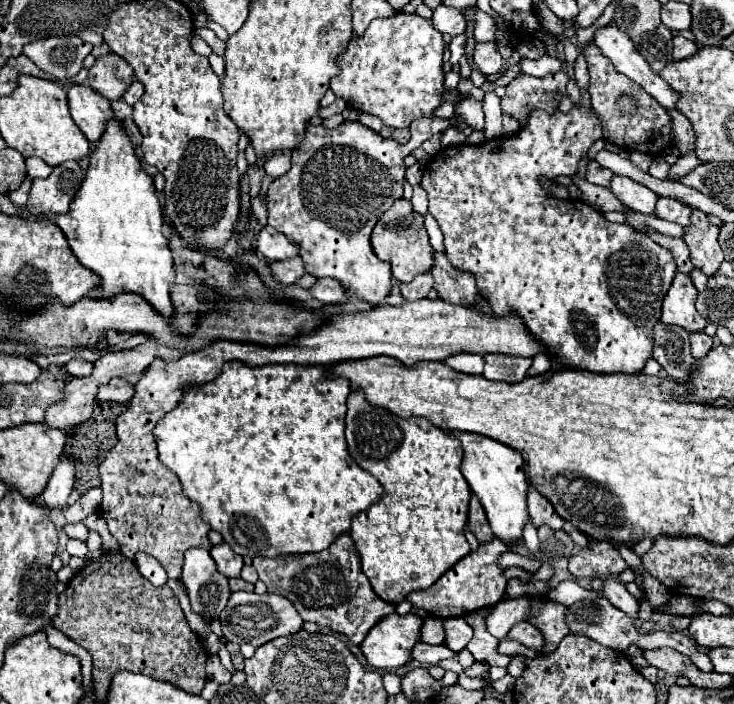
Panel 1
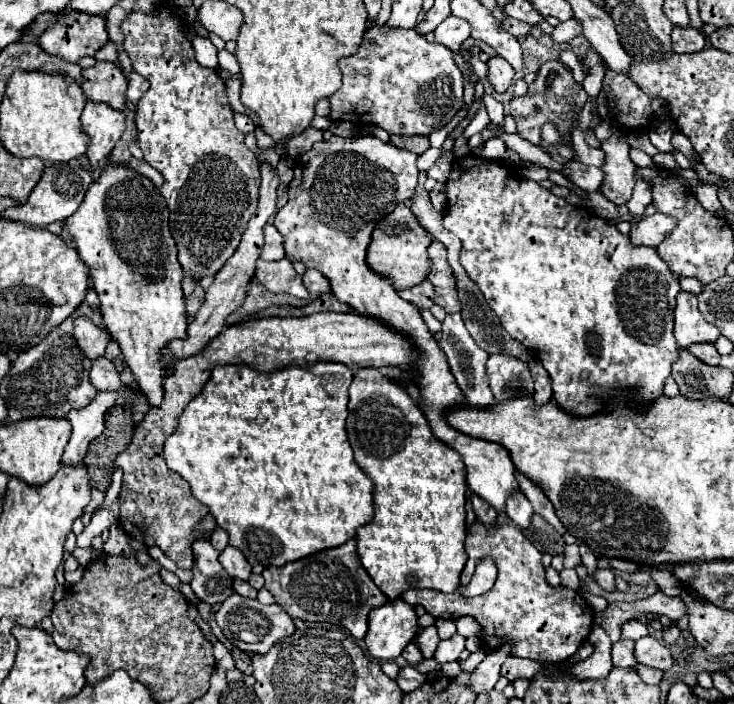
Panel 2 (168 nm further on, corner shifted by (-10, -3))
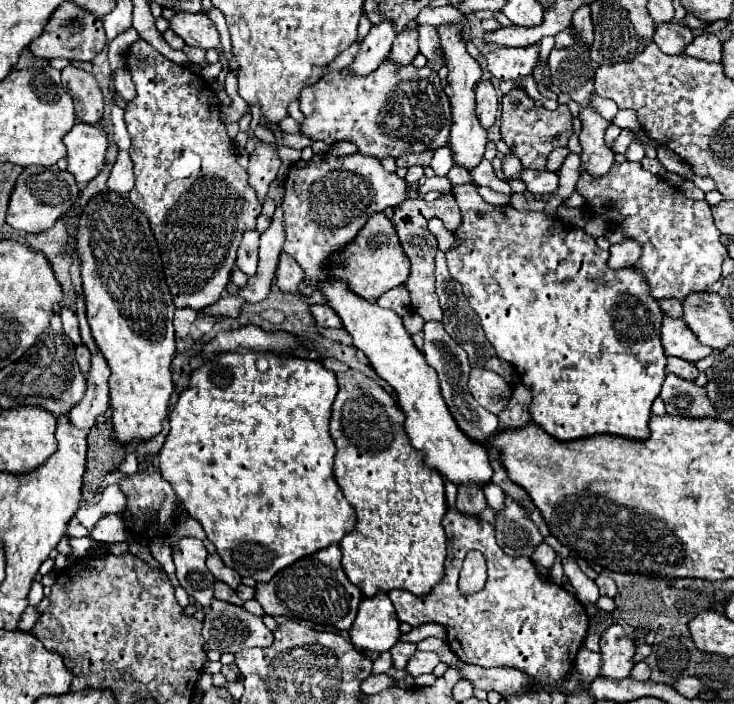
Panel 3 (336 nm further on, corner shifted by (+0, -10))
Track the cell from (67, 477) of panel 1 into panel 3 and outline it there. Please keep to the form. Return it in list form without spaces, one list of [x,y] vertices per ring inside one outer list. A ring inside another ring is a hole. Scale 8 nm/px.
[[[100,352],[92,354],[90,372],[86,376],[86,394],[70,410],[70,422],[76,428],[90,430],[96,422],[96,416],[108,410],[108,376],[110,368]]]

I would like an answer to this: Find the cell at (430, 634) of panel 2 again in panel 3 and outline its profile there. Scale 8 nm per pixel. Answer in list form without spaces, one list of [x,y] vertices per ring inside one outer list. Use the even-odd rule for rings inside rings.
[[[396,642],[396,646],[392,646],[390,654],[392,654],[392,666],[396,670],[404,670],[408,658],[416,652],[416,644],[408,644],[408,642]]]

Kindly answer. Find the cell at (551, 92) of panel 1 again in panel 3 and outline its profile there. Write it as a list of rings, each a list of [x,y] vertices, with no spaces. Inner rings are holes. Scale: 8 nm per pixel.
[[[512,90],[510,94],[500,98],[500,110],[502,110],[500,122],[502,140],[520,158],[524,168],[544,170],[548,154],[558,146],[566,146],[568,138],[572,136],[572,114],[568,106],[558,106],[556,110],[536,108],[534,100],[528,94],[524,94],[522,90]]]

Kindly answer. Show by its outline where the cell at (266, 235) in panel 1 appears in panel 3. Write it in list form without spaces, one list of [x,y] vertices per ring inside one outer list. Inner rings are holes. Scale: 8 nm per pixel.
[[[256,230],[246,232],[242,236],[242,242],[240,242],[240,248],[238,248],[236,268],[240,268],[246,276],[254,276],[256,274],[256,266],[258,266],[258,236],[260,236],[260,232],[256,232]]]

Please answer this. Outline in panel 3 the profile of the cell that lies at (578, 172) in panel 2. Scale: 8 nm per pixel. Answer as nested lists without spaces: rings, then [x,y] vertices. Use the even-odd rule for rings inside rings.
[[[522,170],[514,178],[524,182],[526,190],[530,194],[534,194],[534,196],[536,194],[552,194],[558,188],[558,176],[554,172],[546,172],[546,170],[542,170],[542,172],[538,172],[538,170]]]

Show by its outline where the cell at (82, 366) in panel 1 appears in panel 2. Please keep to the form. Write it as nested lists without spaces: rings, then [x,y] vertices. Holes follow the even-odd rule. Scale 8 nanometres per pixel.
[[[74,319],[74,339],[78,343],[78,347],[82,347],[82,353],[94,361],[98,357],[104,357],[106,345],[108,345],[108,333],[100,327],[96,327],[90,319]]]

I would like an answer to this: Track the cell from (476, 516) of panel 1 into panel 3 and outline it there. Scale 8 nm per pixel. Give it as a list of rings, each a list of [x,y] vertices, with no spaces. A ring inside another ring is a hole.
[[[458,488],[458,496],[456,496],[456,508],[464,514],[472,514],[476,516],[478,512],[482,512],[486,508],[484,502],[484,494],[480,488]]]

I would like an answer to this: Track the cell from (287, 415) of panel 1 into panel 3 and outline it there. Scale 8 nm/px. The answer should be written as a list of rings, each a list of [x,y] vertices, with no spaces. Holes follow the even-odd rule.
[[[222,352],[220,356],[204,362],[200,368],[192,372],[188,388],[178,396],[178,402],[170,414],[170,432],[158,454],[162,478],[170,482],[176,496],[184,504],[186,512],[202,524],[208,540],[216,546],[216,552],[220,554],[222,562],[228,568],[234,568],[240,576],[252,576],[256,582],[270,582],[278,570],[290,566],[292,562],[304,556],[318,552],[324,546],[338,544],[344,538],[344,534],[354,528],[356,524],[354,508],[338,490],[338,484],[332,474],[332,458],[336,446],[328,432],[328,420],[336,392],[338,392],[336,376],[334,372],[326,370],[320,360],[306,360],[286,354],[260,353],[256,356],[256,352]]]

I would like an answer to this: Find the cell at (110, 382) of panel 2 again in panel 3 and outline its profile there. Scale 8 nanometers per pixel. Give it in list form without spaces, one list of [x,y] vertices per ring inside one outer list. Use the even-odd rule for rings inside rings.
[[[84,344],[82,346],[76,346],[76,362],[78,362],[82,374],[86,376],[88,370],[90,370],[90,350]]]

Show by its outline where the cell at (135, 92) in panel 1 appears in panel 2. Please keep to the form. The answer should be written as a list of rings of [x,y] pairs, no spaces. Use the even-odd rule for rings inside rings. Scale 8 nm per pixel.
[[[132,71],[130,73],[130,85],[128,85],[128,101],[136,105],[146,91],[148,91],[148,81],[142,75],[138,75],[136,71]]]

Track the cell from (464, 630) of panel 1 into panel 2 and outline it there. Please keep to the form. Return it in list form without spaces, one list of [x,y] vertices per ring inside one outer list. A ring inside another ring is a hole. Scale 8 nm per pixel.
[[[454,633],[450,639],[444,639],[440,641],[436,653],[434,653],[434,659],[438,663],[446,663],[446,661],[458,661],[460,653],[464,651],[464,643],[466,643],[466,637]]]

